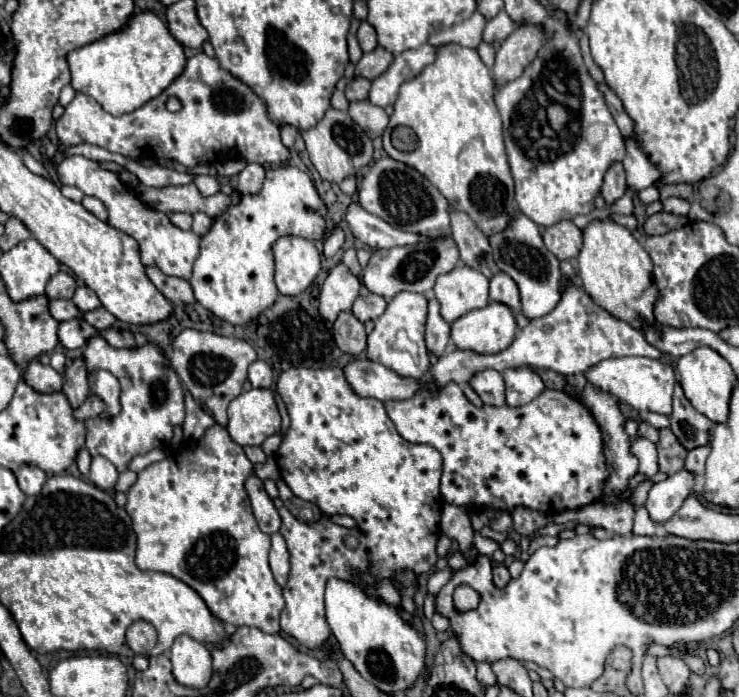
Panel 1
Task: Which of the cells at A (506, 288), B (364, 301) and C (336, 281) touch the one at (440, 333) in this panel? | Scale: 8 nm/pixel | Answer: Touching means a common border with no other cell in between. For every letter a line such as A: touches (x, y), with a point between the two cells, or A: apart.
A: apart
B: apart
C: apart

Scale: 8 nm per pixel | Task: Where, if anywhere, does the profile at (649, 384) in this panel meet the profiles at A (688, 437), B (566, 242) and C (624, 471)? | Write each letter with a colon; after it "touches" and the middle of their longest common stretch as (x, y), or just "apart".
A: touches (672, 398)
B: apart
C: touches (604, 391)

